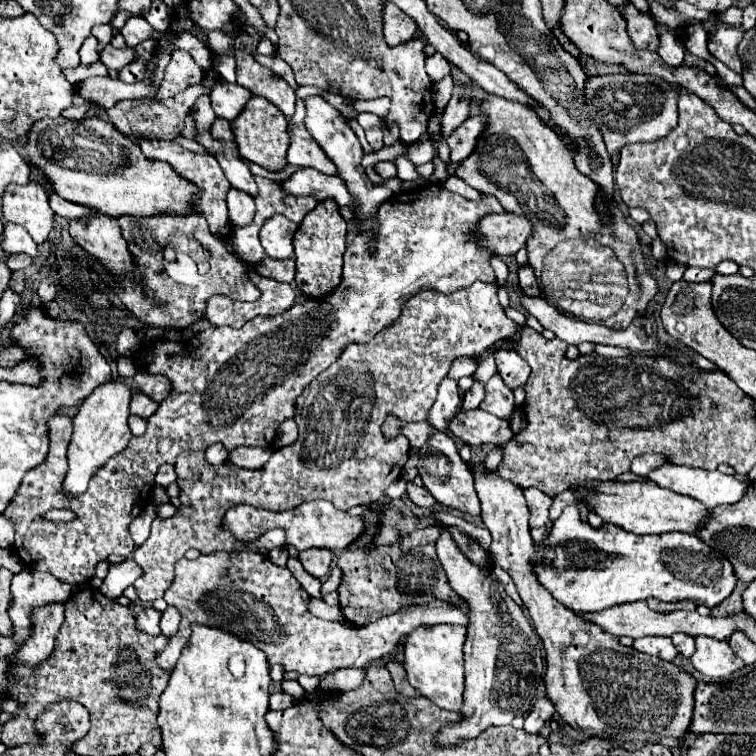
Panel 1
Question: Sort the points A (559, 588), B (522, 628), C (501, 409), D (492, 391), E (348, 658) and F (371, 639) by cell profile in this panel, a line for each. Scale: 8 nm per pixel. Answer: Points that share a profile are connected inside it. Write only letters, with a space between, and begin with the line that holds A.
A
B
C D
E F

